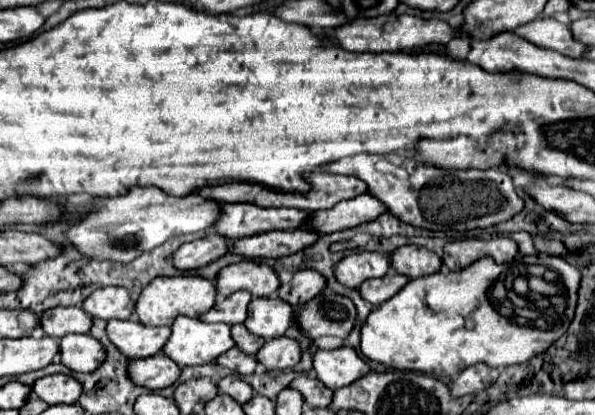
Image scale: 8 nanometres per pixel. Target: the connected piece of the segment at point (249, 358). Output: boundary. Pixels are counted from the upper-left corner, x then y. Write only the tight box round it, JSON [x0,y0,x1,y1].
[216,347,256,375]

